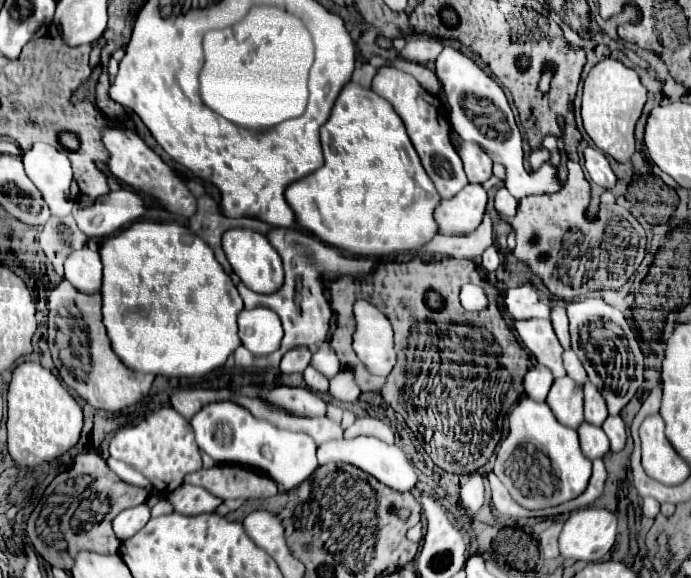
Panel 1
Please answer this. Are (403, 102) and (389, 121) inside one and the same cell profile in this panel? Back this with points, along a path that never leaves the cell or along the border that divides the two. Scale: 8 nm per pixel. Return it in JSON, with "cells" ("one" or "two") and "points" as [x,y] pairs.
{"cells":"two","points":[[371,88],[394,107],[402,122],[404,122],[408,136],[420,157],[422,166],[424,166],[424,170],[432,179],[435,187]]}

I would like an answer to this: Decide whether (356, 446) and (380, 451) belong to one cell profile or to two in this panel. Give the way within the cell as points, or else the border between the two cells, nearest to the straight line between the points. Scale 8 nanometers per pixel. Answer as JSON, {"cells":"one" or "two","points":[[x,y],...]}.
{"cells":"one","points":[[368,451]]}

